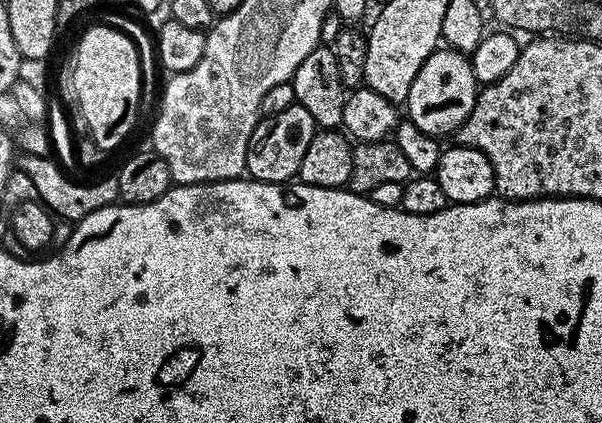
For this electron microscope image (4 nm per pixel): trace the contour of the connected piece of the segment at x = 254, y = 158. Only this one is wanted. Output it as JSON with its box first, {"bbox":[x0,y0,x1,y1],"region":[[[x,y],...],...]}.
{"bbox":[245,101,318,184],"region":[[[296,101],[283,109],[283,113],[258,118],[247,145],[245,170],[248,178],[255,179],[258,183],[286,184],[296,180],[301,173],[303,156],[311,146],[311,137],[315,137],[318,129],[315,117],[311,117],[311,113],[307,113],[307,109],[303,109],[303,105]]]}

